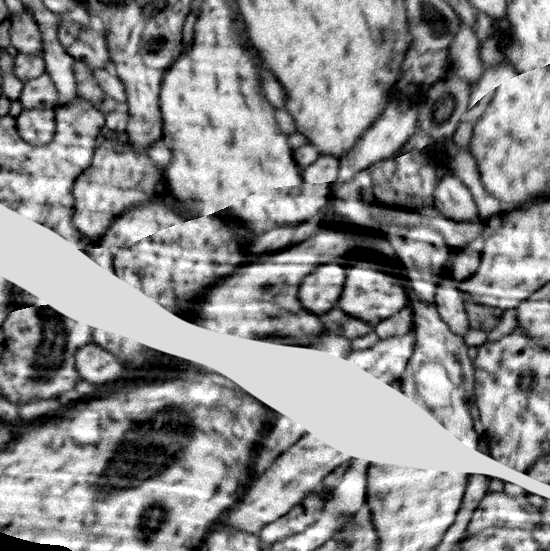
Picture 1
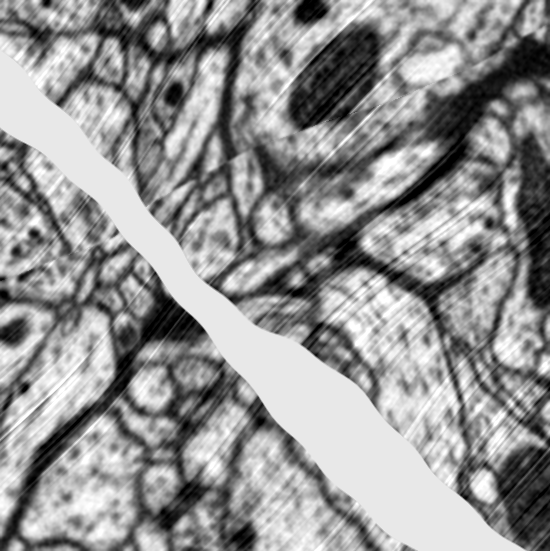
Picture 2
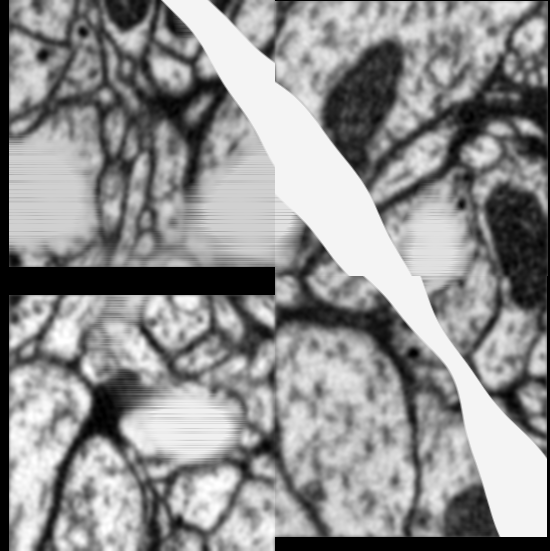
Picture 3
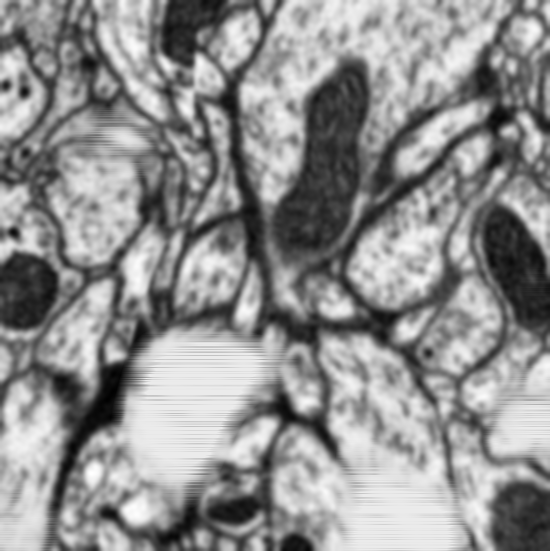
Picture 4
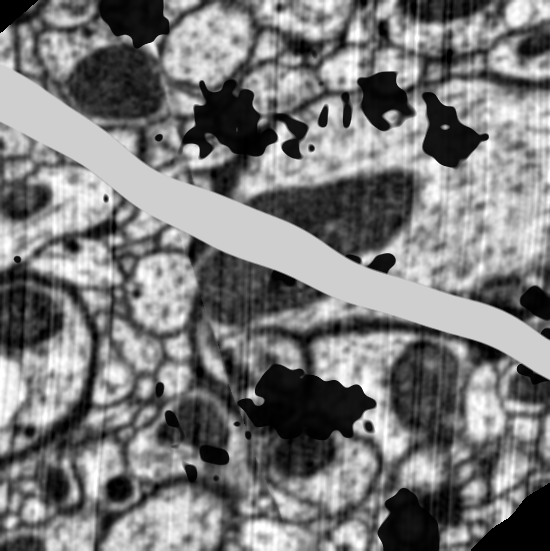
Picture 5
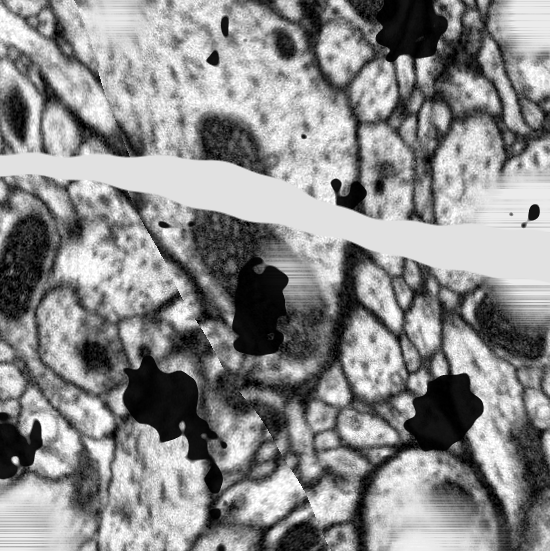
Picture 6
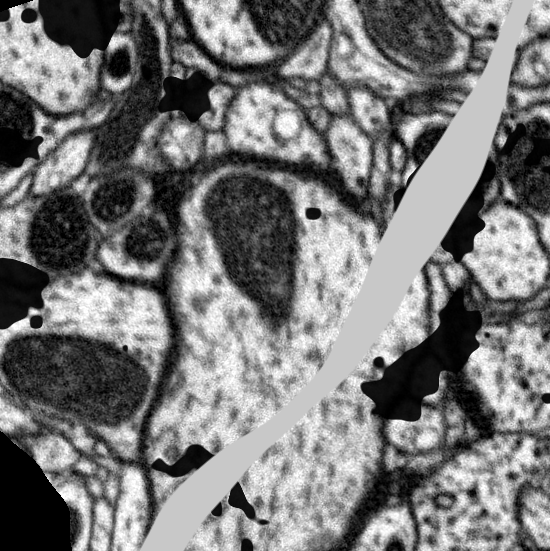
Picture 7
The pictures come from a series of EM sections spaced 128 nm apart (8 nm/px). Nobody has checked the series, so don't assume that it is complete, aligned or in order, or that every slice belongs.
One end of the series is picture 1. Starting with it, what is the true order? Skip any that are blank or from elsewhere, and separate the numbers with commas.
1, 2, 3, 4, 6, 5, 7

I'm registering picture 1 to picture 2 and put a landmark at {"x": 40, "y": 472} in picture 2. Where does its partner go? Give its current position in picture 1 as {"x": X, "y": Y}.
{"x": 548, "y": 155}

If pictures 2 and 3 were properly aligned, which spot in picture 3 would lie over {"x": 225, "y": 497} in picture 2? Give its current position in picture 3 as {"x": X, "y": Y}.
{"x": 196, "y": 525}

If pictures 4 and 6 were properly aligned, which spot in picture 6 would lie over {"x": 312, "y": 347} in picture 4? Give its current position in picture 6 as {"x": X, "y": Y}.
{"x": 249, "y": 392}

